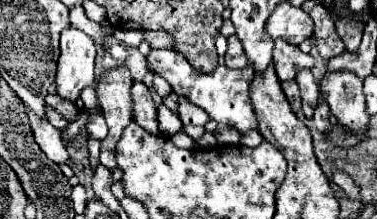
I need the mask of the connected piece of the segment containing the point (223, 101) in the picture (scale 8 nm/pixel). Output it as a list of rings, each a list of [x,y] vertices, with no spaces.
[[[152,49],[146,59],[152,71],[162,75],[172,85],[176,95],[186,95],[192,103],[202,107],[216,123],[230,125],[240,133],[258,127],[256,113],[250,101],[250,83],[254,79],[254,69],[250,65],[246,65],[244,69],[228,69],[226,65],[218,65],[212,73],[200,73],[188,63],[184,55],[174,49]]]

